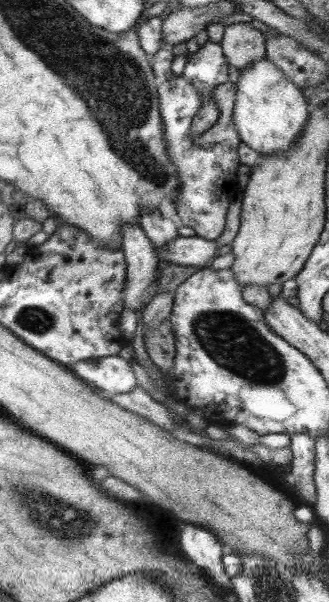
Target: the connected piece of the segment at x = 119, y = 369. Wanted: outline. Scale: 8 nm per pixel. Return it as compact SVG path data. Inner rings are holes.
M118 355L81 360L68 368L85 384L90 382L99 391L110 394L127 393L137 386L130 363Z

